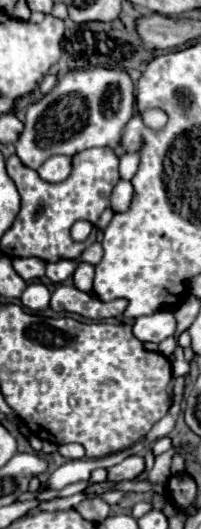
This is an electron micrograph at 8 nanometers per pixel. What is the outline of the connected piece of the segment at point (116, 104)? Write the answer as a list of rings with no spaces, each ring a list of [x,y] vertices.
[[[92,68],[68,72],[58,80],[52,92],[28,108],[24,132],[16,142],[16,154],[24,166],[38,168],[56,154],[72,156],[94,146],[116,148],[134,112],[134,84],[124,70]]]

